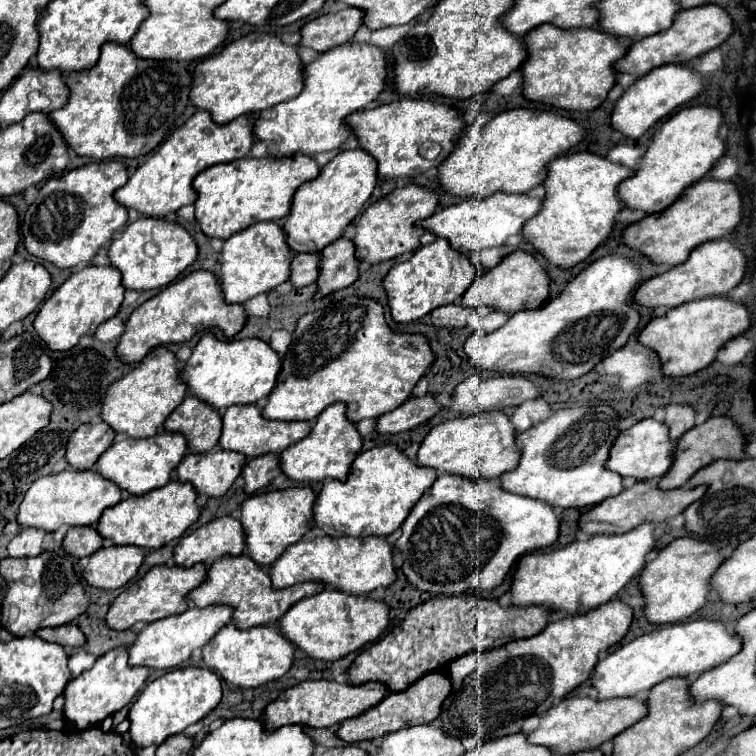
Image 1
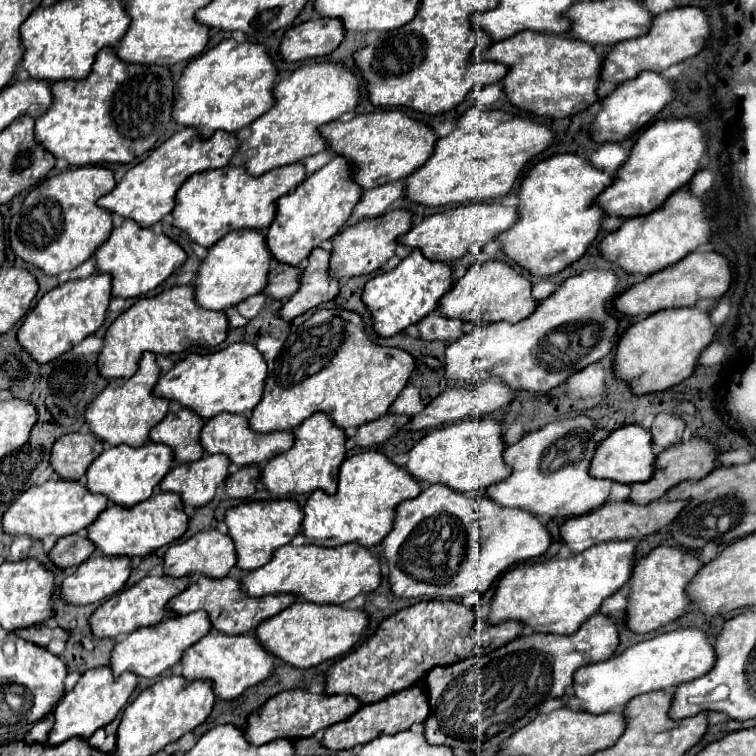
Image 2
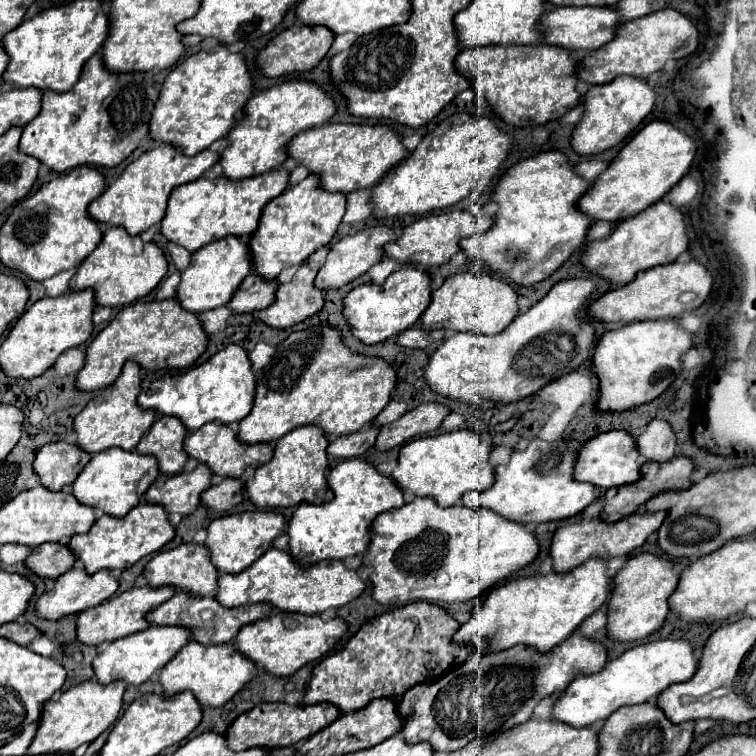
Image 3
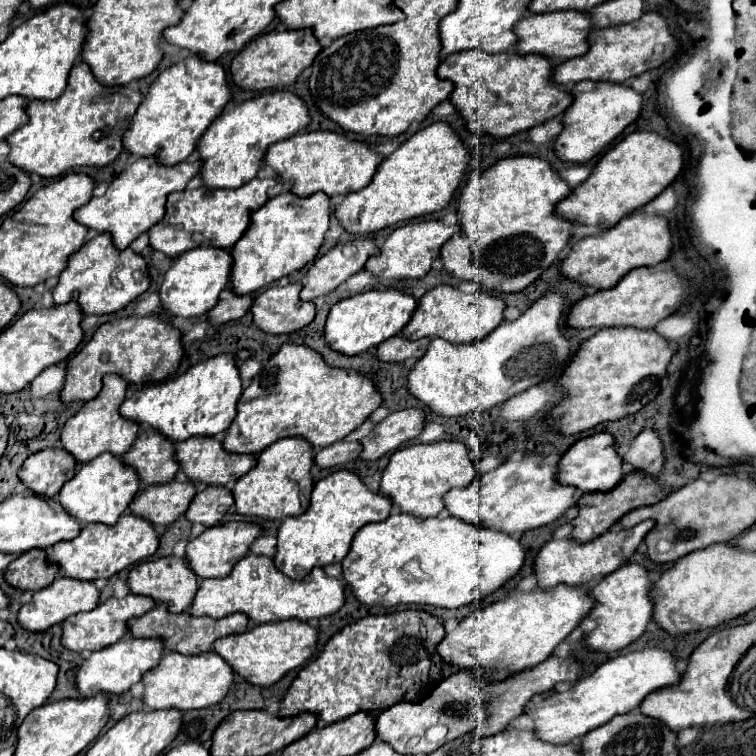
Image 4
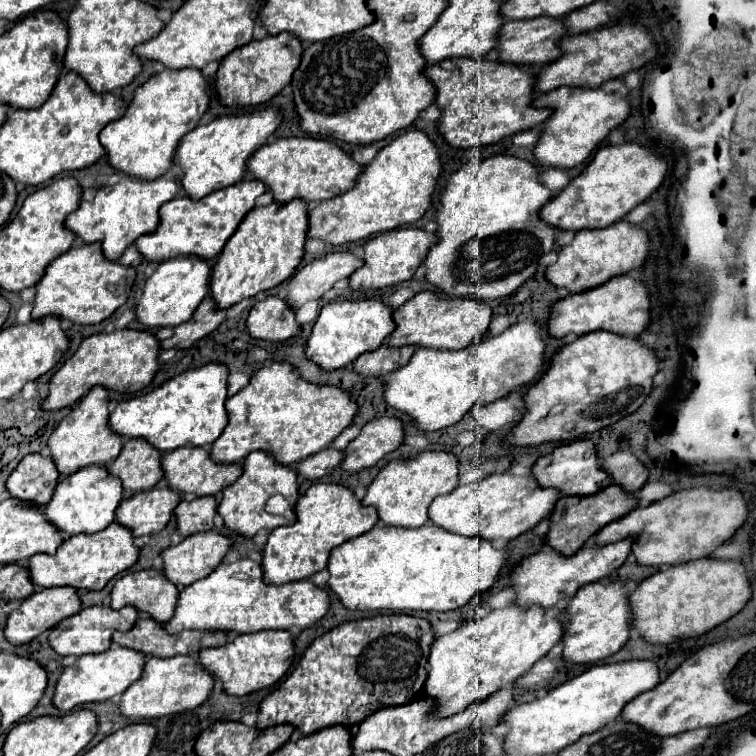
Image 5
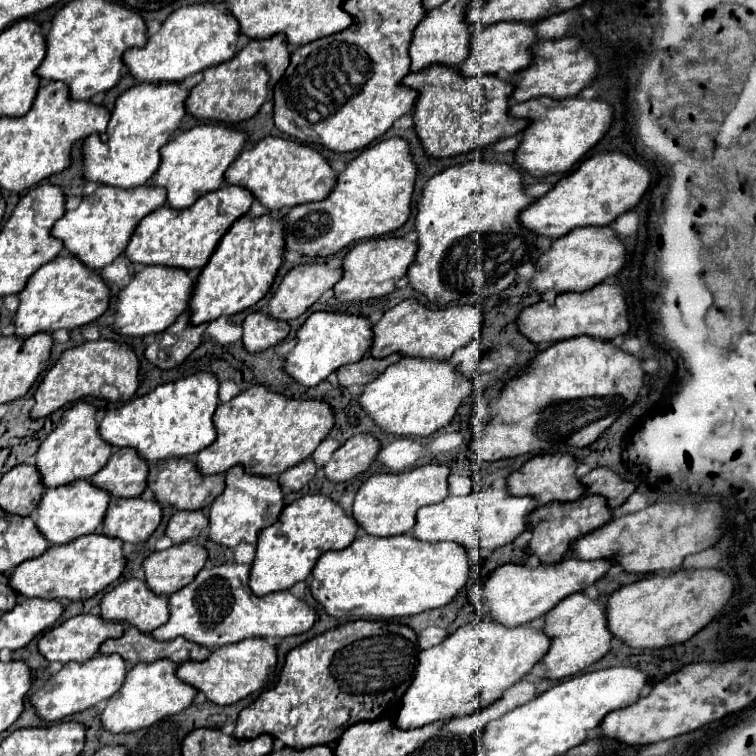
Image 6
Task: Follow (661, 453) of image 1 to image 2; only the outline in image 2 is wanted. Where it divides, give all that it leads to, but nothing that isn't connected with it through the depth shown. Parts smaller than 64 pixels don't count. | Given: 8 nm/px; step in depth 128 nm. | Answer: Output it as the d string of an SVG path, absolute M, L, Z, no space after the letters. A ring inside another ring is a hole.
M640 424L622 426L616 432L612 432L596 450L590 474L596 478L610 478L614 482L634 484L634 482L646 482L652 478L652 472L656 470L656 454L652 450L652 434L650 430L642 428Z

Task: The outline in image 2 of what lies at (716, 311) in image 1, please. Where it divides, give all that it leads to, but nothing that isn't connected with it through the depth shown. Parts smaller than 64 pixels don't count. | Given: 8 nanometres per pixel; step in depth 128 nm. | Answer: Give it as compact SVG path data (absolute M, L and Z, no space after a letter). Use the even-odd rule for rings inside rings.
M670 308L650 314L622 334L618 340L618 352L614 360L616 376L632 386L636 394L660 392L686 380L702 354L702 350L712 344L718 334L718 326L710 320L708 310L692 308Z

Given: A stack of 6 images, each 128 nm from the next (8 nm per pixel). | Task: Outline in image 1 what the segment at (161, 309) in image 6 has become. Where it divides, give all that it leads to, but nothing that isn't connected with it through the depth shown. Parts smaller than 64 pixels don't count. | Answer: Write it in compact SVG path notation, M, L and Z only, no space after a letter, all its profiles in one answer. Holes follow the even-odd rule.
M256 222L246 230L230 236L224 242L220 262L222 268L218 272L224 298L230 304L242 304L258 294L270 292L278 284L290 278L290 262L292 262L292 248L288 248L286 232L278 222Z

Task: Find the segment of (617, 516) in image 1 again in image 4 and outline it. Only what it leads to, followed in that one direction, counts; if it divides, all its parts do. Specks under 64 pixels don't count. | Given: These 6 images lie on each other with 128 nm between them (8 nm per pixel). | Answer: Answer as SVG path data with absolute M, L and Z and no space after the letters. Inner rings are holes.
M654 520L640 522L632 528L612 528L590 542L578 542L570 536L560 540L550 540L536 556L536 574L540 588L552 588L556 584L586 584L592 578L602 578L616 568L620 568L636 552L646 532L654 528Z

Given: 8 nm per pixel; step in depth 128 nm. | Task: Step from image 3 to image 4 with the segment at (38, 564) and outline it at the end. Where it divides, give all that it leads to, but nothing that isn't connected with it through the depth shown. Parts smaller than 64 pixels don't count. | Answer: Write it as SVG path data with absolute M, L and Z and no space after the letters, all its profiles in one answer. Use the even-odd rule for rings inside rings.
M44 548L28 550L20 554L6 570L6 580L22 590L42 590L52 584L60 568L48 564L48 552Z

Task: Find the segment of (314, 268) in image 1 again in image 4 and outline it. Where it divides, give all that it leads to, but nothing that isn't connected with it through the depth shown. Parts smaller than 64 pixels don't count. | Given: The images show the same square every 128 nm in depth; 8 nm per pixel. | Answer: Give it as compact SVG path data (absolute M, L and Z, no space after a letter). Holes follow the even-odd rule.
M226 288L226 290L220 294L218 304L208 312L208 318L210 318L210 322L214 322L214 324L224 324L224 322L242 318L252 304L254 304L254 294L244 294L244 296L240 296L240 294L236 294L234 290Z

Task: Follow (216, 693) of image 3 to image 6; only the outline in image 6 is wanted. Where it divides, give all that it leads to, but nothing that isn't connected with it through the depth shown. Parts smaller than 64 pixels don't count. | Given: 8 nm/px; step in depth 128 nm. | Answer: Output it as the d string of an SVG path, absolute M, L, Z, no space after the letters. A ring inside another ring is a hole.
M156 660L152 664L134 664L126 676L124 686L108 700L108 706L100 716L102 726L114 734L132 732L186 710L194 702L194 696L198 692L196 688L192 688L190 684L184 684L176 676L176 668L178 664L172 664L172 660Z

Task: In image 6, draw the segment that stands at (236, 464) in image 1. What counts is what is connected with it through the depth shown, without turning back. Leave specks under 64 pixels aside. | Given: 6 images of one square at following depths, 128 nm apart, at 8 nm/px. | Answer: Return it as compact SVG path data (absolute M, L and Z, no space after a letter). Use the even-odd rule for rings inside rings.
M112 498L108 512L104 516L104 528L102 534L116 536L122 542L144 542L160 524L162 520L162 504L156 504L156 500L144 500L144 498Z

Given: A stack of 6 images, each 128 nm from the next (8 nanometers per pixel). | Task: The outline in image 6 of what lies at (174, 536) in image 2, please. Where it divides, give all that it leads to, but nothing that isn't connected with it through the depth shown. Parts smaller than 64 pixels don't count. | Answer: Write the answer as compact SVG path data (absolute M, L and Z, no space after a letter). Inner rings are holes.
M88 534L72 540L70 544L60 544L48 548L42 556L22 562L10 576L10 586L18 594L30 598L70 598L86 600L112 584L124 570L126 558L122 552L122 540L106 534Z

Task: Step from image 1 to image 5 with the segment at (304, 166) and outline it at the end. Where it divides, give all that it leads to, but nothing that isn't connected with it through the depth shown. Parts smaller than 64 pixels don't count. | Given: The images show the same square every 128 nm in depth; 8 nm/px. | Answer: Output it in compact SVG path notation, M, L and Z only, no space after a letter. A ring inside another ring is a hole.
M250 178L232 184L230 188L216 190L204 196L202 200L188 200L188 196L168 200L160 208L160 226L154 232L142 234L136 240L136 246L140 254L146 256L146 260L156 260L156 262L164 262L174 256L188 256L188 254L196 254L206 260L212 260L222 252L224 244L236 232L242 218L256 206L256 198L264 192L266 186Z

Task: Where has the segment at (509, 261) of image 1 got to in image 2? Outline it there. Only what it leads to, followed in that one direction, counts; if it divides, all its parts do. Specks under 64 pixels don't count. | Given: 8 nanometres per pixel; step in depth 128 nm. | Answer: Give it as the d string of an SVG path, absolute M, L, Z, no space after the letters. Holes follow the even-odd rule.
M494 260L484 264L474 264L466 276L456 280L452 290L440 300L440 314L448 318L460 318L464 322L474 324L490 324L490 322L520 322L528 318L536 310L538 302L532 296L532 284L530 280L516 270L512 264Z

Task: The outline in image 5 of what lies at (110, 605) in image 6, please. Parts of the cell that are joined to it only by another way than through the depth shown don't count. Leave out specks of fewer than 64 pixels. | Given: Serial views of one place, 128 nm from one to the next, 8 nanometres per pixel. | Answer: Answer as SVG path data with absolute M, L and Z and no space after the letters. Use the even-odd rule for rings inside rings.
M138 570L126 574L114 584L112 608L132 604L140 612L148 612L156 622L166 624L176 610L178 594L178 586L164 578L162 570Z

